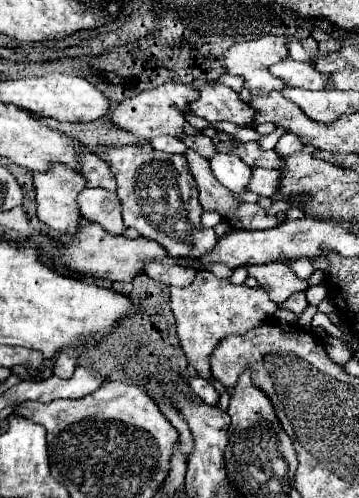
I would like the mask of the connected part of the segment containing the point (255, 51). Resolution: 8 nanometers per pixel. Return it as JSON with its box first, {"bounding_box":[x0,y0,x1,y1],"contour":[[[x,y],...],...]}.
{"bounding_box":[221,35,289,95],"contour":[[[263,35],[255,41],[235,43],[235,47],[229,47],[221,57],[221,65],[231,75],[243,77],[249,93],[267,95],[269,91],[285,87],[281,79],[267,71],[267,67],[289,55],[287,42],[289,39],[283,35]]]}

